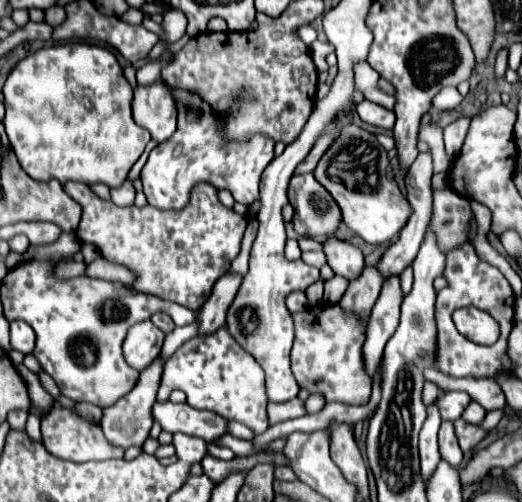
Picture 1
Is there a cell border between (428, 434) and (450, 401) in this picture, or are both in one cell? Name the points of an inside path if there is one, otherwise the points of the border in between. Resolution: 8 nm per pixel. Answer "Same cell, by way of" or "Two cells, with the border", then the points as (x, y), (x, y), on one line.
Two cells, with the border (438, 399), (437, 404), (440, 408), (442, 421)

